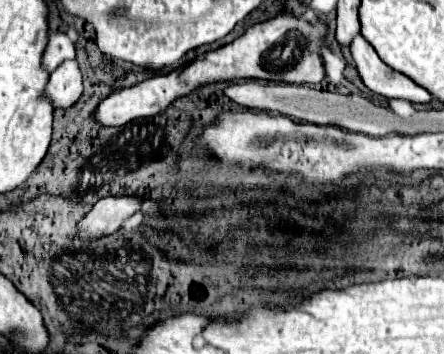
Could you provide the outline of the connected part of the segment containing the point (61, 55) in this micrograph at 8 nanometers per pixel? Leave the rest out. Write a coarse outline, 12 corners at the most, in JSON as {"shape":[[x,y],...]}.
{"shape":[[52,33],[42,67],[52,73],[62,61],[76,57],[66,33]]}

